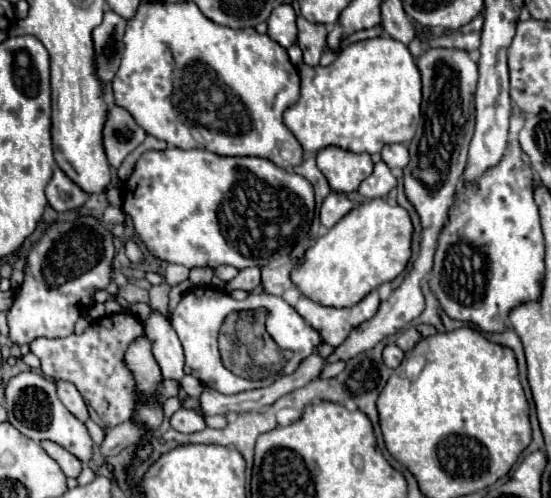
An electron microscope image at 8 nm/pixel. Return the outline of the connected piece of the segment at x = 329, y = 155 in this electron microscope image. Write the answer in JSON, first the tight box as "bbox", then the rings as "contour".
{"bbox":[316,147,372,193],"contour":[[[326,147],[316,155],[318,169],[326,175],[332,191],[352,193],[372,175],[372,159],[368,153],[350,153],[340,147]]]}

